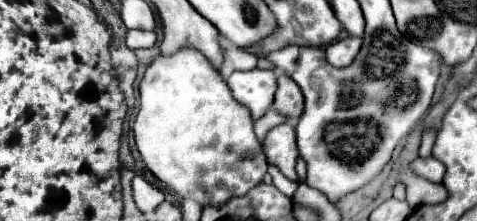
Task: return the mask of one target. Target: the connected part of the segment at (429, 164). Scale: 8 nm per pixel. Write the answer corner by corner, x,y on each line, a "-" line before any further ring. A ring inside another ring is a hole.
417,157
417,159
413,159
413,161
409,163
409,169
411,169
417,177
427,179
427,181
431,181
431,183
441,183
443,173
445,173
445,167
441,165
441,161
433,159
433,157
427,157
427,159

